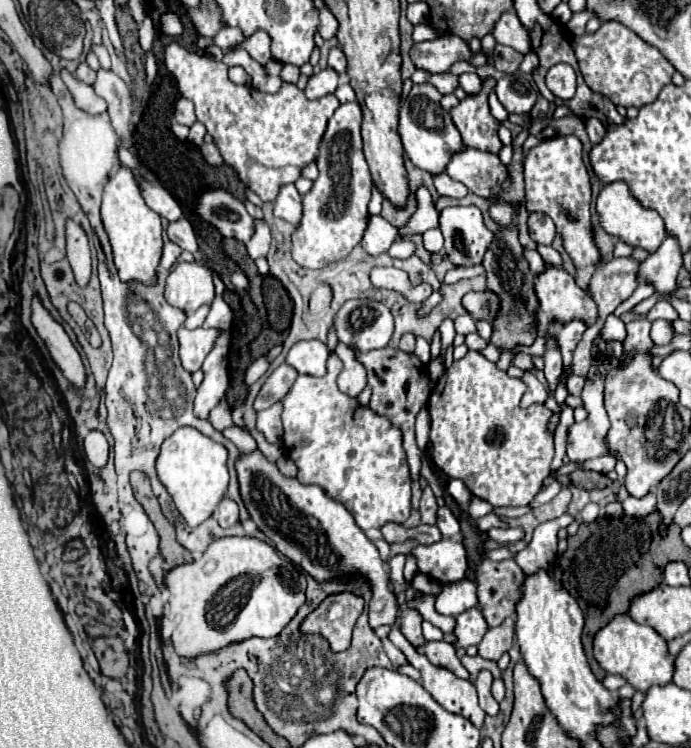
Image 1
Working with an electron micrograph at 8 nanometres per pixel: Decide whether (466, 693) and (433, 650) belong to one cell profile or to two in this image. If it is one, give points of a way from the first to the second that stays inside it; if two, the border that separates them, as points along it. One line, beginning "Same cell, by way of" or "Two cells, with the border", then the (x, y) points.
Two cells, with the border (417, 647), (419, 653), (425, 655), (434, 665), (449, 669), (460, 679), (470, 681)

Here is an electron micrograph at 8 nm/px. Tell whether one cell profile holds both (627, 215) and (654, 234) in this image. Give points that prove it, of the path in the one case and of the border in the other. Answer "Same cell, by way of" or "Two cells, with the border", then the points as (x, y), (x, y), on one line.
Same cell, by way of (640, 224)

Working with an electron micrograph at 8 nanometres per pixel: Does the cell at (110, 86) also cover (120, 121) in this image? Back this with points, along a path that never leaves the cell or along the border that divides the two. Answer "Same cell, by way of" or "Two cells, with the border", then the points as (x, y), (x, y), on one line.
Same cell, by way of (115, 104)

